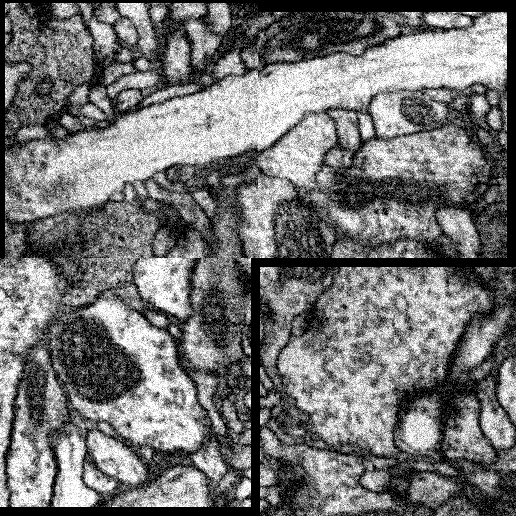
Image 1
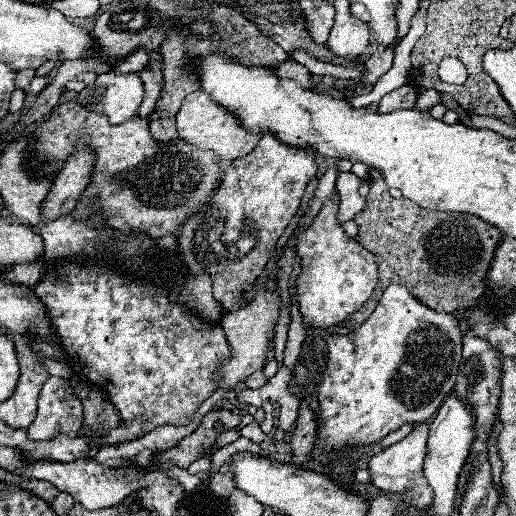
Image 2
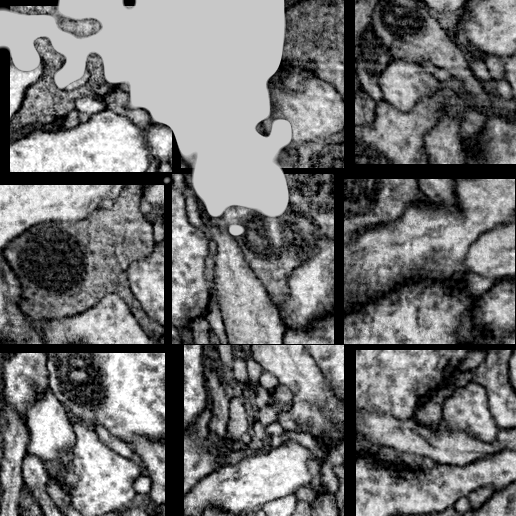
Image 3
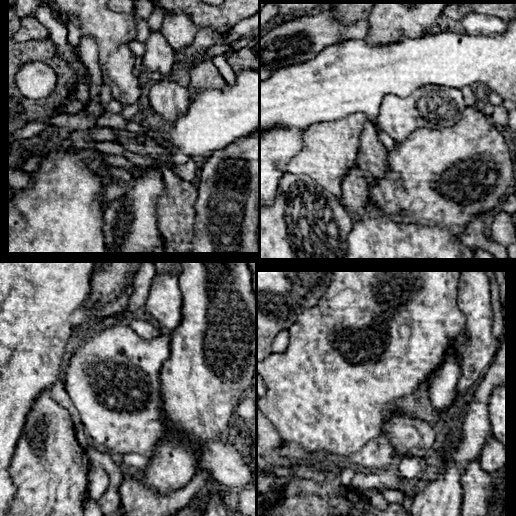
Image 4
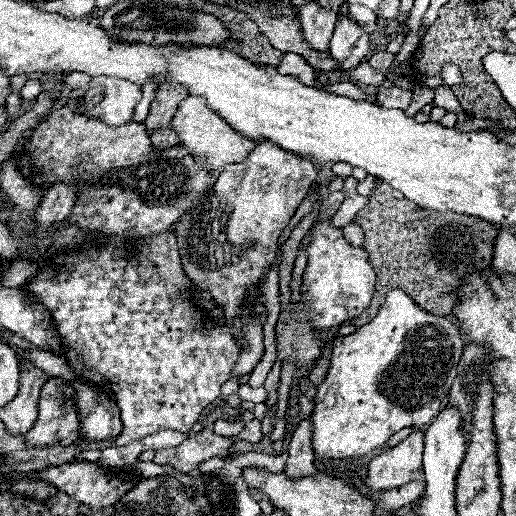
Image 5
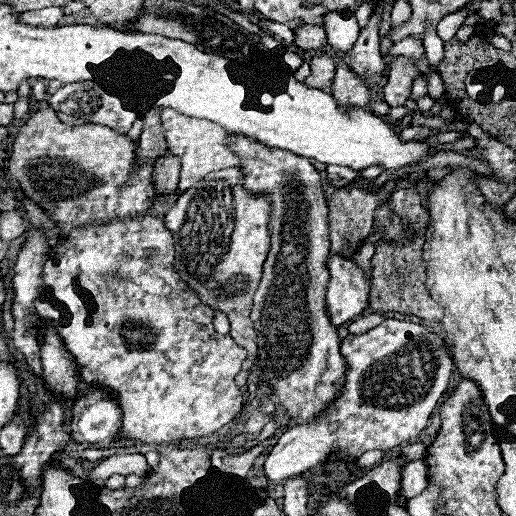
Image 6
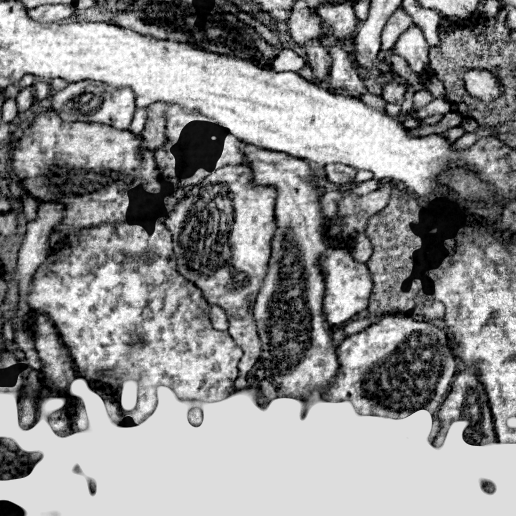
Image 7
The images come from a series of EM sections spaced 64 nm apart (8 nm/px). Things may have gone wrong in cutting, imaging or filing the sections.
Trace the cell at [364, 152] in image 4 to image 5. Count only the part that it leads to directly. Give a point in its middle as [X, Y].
[166, 105]

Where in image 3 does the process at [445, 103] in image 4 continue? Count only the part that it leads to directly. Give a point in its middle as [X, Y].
[401, 84]

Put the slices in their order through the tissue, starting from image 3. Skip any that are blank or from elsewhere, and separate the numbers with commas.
3, 2, 5, 1, 7, 6, 4

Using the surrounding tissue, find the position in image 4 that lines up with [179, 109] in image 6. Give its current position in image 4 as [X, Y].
[339, 112]

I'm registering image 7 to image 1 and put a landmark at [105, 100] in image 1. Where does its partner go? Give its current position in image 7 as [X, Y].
[414, 98]

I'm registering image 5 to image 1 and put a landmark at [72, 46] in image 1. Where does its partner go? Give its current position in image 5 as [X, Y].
[447, 44]

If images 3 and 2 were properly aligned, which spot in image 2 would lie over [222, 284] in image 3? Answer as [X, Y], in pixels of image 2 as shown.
[282, 282]

